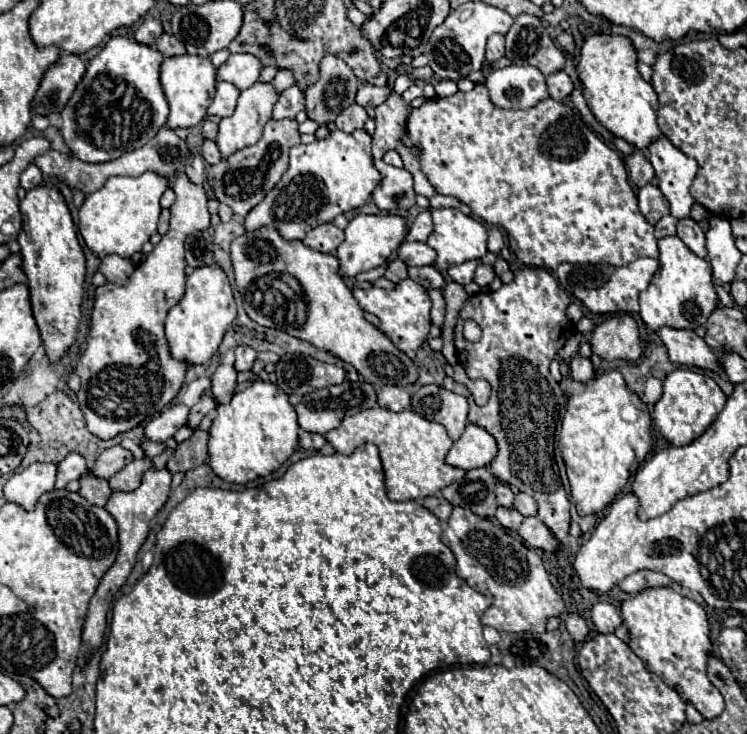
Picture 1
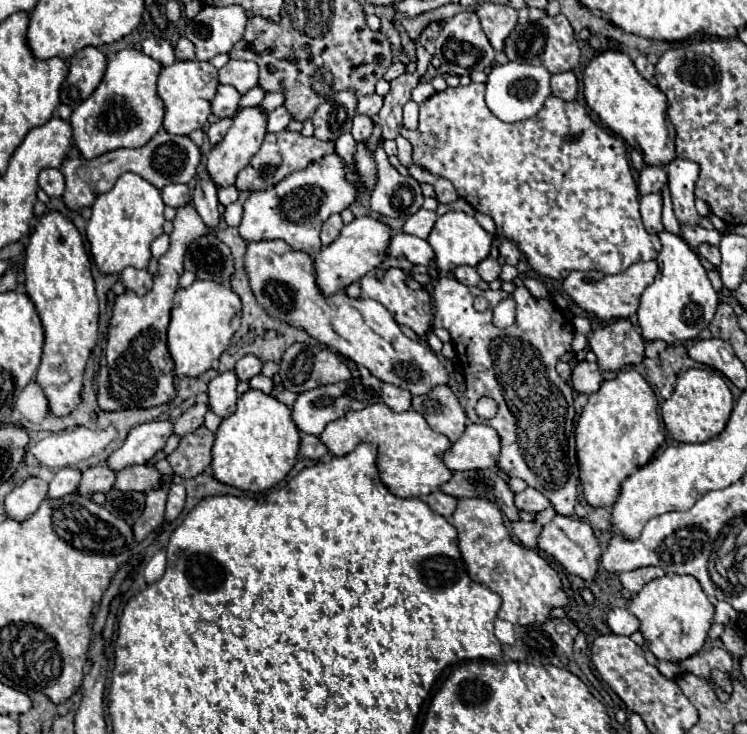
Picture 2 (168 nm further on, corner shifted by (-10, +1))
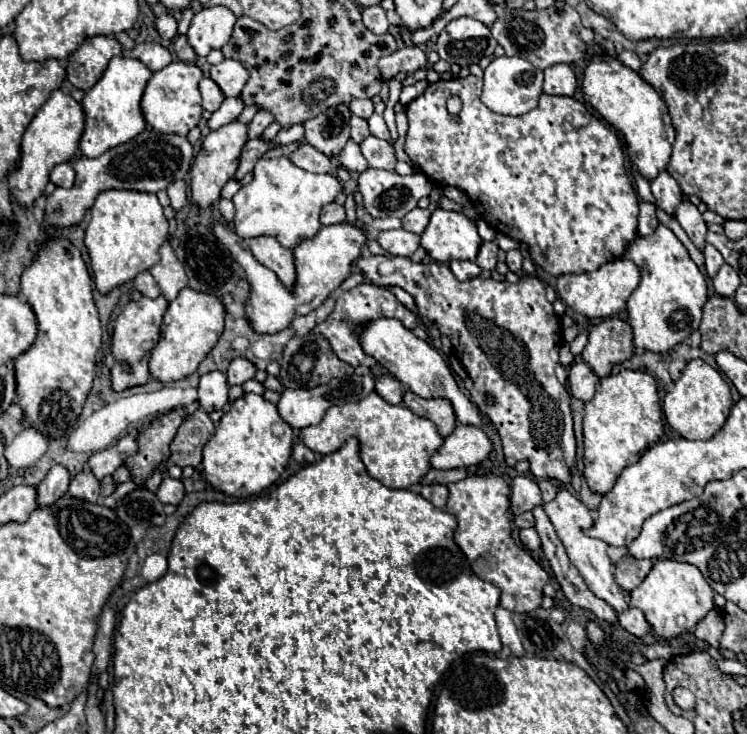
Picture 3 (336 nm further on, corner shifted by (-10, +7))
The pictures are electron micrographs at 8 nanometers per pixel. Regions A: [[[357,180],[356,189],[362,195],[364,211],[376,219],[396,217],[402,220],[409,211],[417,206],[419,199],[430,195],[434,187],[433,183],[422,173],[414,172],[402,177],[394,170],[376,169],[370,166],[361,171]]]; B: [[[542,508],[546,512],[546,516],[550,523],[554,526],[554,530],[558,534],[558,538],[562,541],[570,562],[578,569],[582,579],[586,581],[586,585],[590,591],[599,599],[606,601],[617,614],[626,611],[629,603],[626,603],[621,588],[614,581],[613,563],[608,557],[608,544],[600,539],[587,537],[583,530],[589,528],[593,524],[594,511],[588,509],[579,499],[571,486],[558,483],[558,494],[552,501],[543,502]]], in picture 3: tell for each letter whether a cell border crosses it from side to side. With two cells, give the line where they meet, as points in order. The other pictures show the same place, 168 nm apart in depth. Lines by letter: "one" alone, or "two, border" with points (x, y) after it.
A: one
B: one

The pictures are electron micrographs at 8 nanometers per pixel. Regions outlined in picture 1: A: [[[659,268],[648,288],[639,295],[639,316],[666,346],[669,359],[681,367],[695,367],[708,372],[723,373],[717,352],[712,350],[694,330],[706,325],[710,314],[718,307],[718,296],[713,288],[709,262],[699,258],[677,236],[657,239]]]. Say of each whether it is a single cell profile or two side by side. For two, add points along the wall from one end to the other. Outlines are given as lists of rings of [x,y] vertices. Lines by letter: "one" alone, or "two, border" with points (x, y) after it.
A: two, border (693, 330), (687, 328), (678, 329), (664, 325), (654, 332)

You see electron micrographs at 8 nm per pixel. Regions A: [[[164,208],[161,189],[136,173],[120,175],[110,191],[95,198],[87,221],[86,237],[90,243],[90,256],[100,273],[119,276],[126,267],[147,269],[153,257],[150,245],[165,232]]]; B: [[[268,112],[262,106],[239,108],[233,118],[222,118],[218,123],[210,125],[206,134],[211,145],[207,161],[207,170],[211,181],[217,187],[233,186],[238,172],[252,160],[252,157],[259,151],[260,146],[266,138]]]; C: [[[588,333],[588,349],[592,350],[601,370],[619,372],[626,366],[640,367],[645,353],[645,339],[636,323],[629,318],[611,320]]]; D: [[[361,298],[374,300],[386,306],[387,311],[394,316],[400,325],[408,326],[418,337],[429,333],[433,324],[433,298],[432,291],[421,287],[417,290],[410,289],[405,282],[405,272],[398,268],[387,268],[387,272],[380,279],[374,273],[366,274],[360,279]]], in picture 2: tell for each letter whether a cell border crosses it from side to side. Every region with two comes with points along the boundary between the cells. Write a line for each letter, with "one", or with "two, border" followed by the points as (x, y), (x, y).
A: one
B: two, border (233, 118), (225, 135), (211, 148)
C: one
D: one

